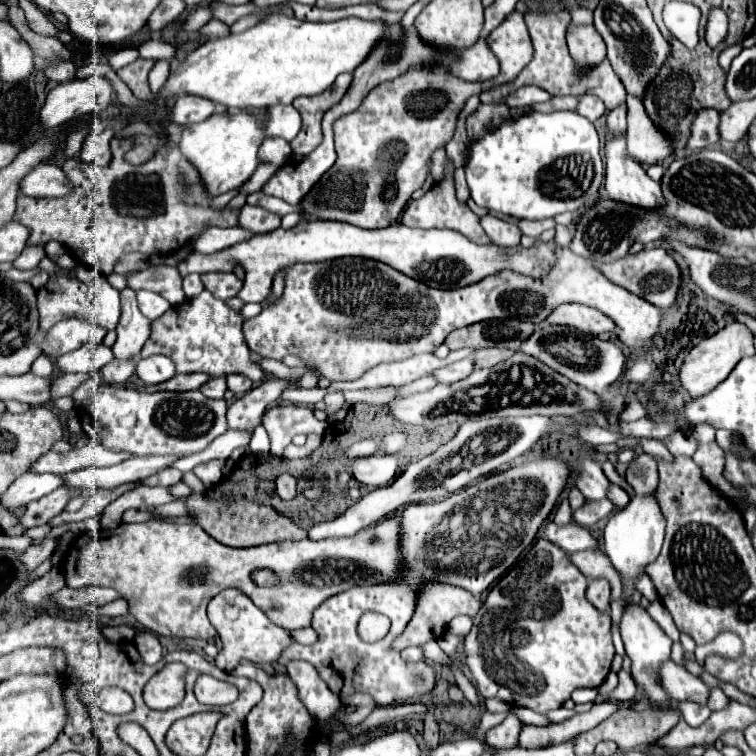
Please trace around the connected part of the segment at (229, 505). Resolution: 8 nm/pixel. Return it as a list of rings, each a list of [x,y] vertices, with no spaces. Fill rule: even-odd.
[[[192,494],[184,502],[188,506],[188,516],[200,528],[204,528],[208,536],[212,536],[224,546],[248,548],[248,546],[262,546],[270,542],[282,542],[282,540],[304,540],[308,536],[306,530],[298,528],[290,518],[282,516],[272,506],[258,506],[248,500],[216,502],[216,500],[208,500],[204,494]]]

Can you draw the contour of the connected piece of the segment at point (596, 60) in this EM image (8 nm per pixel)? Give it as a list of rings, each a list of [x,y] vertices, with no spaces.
[[[570,26],[568,28],[568,48],[572,60],[581,70],[590,70],[596,64],[600,64],[606,58],[604,40],[600,40],[600,34],[594,26]]]

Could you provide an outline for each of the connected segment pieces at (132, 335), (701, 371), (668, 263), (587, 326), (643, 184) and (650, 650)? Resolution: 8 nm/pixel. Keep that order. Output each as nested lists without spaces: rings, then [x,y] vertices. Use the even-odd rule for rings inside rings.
[[[122,290],[120,302],[122,302],[122,316],[116,326],[118,338],[112,346],[112,352],[116,360],[130,360],[142,350],[144,342],[148,340],[150,322],[144,320],[142,312],[138,310],[134,290]]]
[[[726,324],[720,332],[704,338],[700,344],[696,344],[688,352],[688,356],[684,358],[684,364],[680,368],[680,384],[692,398],[700,398],[700,396],[708,394],[710,390],[714,390],[720,382],[724,382],[726,376],[740,362],[740,358],[750,356],[750,354],[754,354],[752,332],[742,324]]]
[[[662,246],[642,250],[638,254],[628,254],[622,260],[600,266],[600,270],[614,284],[624,286],[628,292],[642,296],[644,300],[648,300],[650,304],[656,304],[658,308],[670,308],[674,304],[676,292],[680,288],[680,270],[678,270],[676,262],[672,260],[672,256]]]
[[[580,304],[558,306],[546,318],[546,322],[554,324],[554,326],[568,326],[568,328],[574,328],[574,330],[582,330],[582,332],[594,334],[594,336],[614,330],[614,322],[608,316],[604,316],[600,310],[580,306]]]
[[[618,138],[606,144],[606,194],[610,200],[626,202],[636,208],[660,208],[664,194],[636,160],[626,158],[626,140]]]
[[[628,602],[624,606],[624,614],[622,614],[622,620],[620,620],[620,634],[622,634],[622,640],[624,640],[626,654],[632,660],[632,674],[634,674],[636,682],[640,686],[644,686],[648,702],[658,706],[658,708],[668,708],[672,704],[672,700],[666,696],[666,692],[658,684],[658,670],[660,670],[660,664],[670,658],[672,640],[652,620],[652,616],[646,612],[646,608],[642,608],[640,604],[634,604],[634,602]]]

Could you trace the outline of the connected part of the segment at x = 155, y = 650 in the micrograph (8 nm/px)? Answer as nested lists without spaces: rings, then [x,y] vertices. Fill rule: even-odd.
[[[139,632],[135,636],[135,646],[146,664],[156,664],[162,658],[162,646],[156,634]]]

